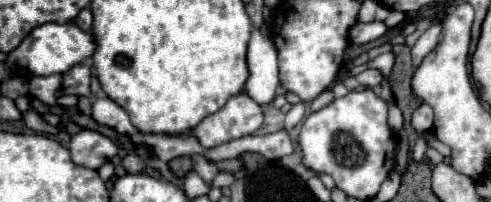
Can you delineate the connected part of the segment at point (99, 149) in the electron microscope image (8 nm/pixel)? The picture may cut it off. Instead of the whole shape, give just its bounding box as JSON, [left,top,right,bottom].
[70,130,118,170]

